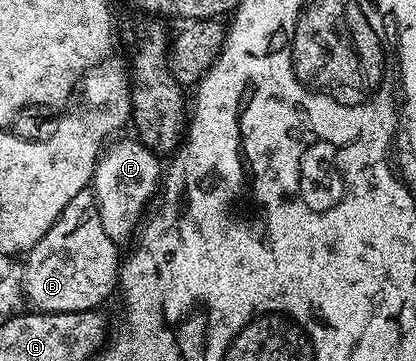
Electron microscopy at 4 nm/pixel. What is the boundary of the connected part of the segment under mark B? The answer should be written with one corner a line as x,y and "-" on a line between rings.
91,189
79,191
77,197
73,197
73,201
69,201
69,205
65,205
65,209
57,217
57,221
53,221
53,225
49,229
49,233
45,233
45,237
41,237
41,241
37,241
37,245
33,245
31,251
26,252
25,266
23,268
23,294
26,302
37,311
93,311
102,308
103,302
116,290
119,281
119,269
121,266
121,251
113,242
108,234
102,229
101,214
98,212
95,194

